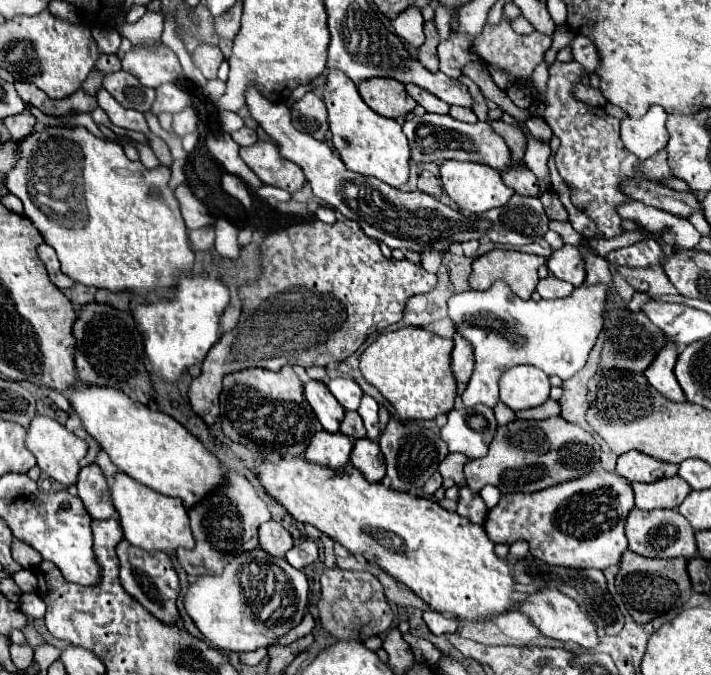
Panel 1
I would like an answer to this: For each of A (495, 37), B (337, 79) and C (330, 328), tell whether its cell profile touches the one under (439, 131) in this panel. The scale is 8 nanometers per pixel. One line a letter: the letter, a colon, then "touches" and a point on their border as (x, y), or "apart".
A: apart
B: touches (407, 141)
C: apart

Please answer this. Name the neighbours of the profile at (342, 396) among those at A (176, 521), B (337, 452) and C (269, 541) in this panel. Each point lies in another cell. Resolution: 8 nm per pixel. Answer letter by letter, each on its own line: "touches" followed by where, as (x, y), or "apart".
A: apart
B: apart
C: apart

